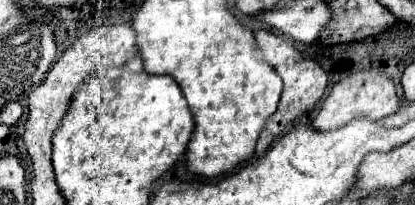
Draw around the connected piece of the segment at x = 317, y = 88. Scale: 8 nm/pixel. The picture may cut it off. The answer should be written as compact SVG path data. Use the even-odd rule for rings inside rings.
M298 54L296 60L288 60L288 62L284 62L284 64L286 64L286 66L278 68L278 74L280 74L282 80L284 80L282 98L280 98L278 110L268 118L264 130L262 130L260 138L258 138L258 144L256 144L256 154L258 154L258 156L264 154L264 152L270 148L270 144L274 142L274 138L276 138L278 134L282 134L284 128L286 128L292 120L296 120L298 116L308 114L308 112L316 106L316 102L324 96L324 92L326 92L328 74L326 74L326 70L324 70L314 58L308 58L308 56Z

